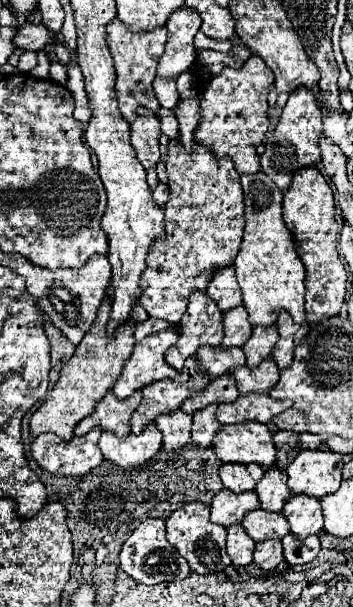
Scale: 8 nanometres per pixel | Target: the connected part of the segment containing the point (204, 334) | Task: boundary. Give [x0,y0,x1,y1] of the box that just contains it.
[166,293,224,369]

